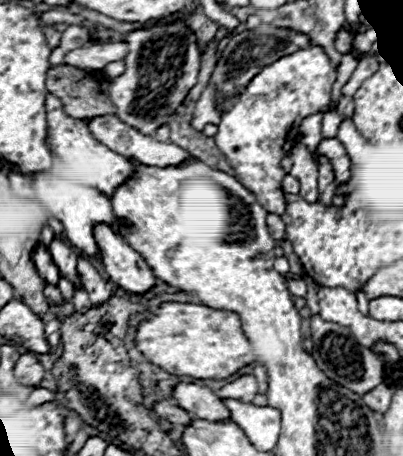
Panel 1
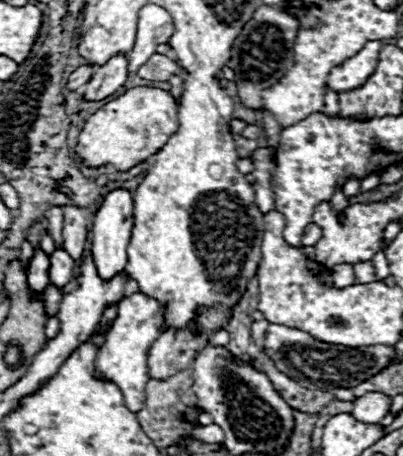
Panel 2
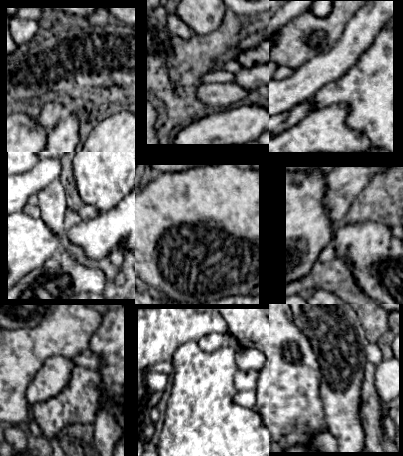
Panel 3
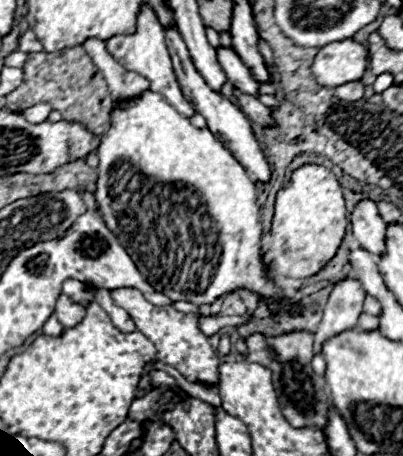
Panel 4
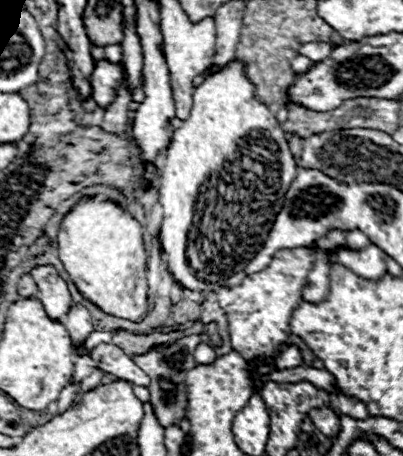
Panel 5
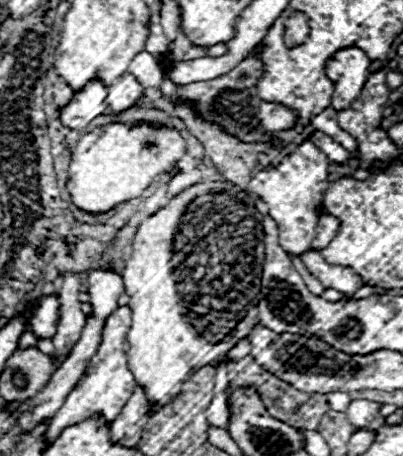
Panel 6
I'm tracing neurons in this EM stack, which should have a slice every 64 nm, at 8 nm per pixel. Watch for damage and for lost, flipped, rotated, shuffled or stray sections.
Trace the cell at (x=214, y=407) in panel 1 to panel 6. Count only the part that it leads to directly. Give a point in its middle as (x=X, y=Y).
(x=91, y=101)

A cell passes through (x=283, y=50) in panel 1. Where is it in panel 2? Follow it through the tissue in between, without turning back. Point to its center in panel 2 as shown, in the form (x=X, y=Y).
(x=314, y=365)

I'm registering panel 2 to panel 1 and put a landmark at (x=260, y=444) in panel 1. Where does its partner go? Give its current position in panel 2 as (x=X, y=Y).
(x=147, y=11)

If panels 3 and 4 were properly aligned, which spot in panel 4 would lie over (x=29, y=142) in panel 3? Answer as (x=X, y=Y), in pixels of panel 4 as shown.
(x=402, y=249)

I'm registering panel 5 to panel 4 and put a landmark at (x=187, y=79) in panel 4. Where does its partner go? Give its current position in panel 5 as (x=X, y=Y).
(x=163, y=89)

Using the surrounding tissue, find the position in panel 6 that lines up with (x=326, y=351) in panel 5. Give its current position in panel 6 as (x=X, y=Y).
(x=365, y=190)

